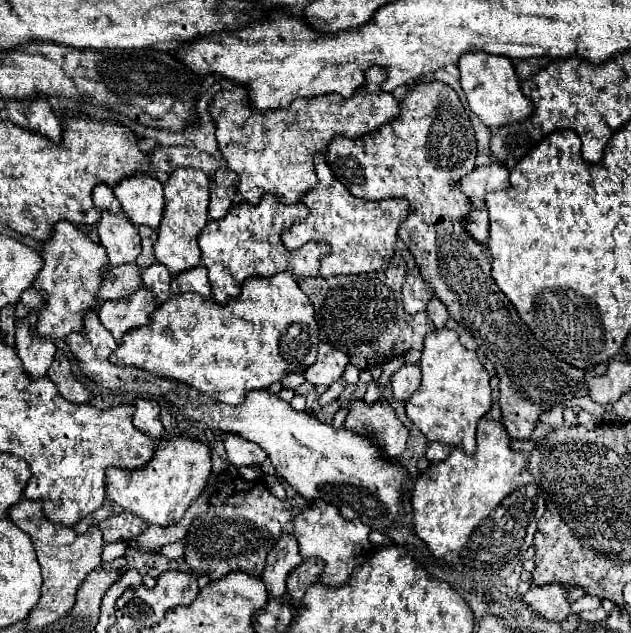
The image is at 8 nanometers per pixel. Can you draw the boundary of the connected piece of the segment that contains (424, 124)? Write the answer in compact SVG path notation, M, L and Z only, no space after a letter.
M440 81L418 83L408 95L400 101L402 113L382 129L368 133L360 139L334 139L328 147L328 165L332 173L344 183L344 187L368 201L382 201L392 197L404 197L410 202L408 219L404 221L404 229L398 233L406 243L410 253L414 255L420 275L428 281L434 295L446 305L448 313L466 327L474 341L478 355L492 361L498 377L500 377L500 409L502 423L512 435L512 439L528 439L540 419L540 415L556 405L566 405L566 401L574 399L578 391L584 391L584 371L576 369L562 359L556 359L548 353L532 335L528 325L520 319L518 311L512 307L510 299L496 287L490 275L490 253L484 245L474 243L472 235L466 229L466 217L470 211L468 197L456 187L460 177L470 173L476 167L476 137L472 123L464 105L460 103L456 91Z

